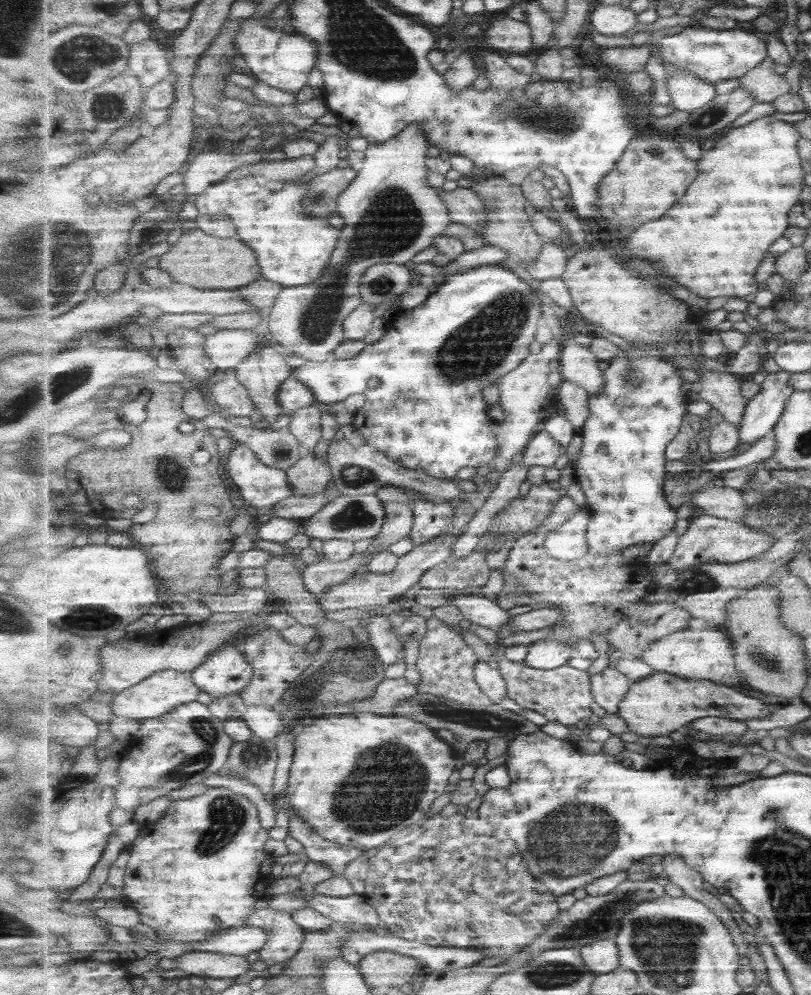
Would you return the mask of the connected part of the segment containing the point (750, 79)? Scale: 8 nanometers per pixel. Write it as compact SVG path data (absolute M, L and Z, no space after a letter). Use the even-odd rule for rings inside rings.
M767 57L759 66L740 78L740 86L747 89L759 103L772 104L773 100L791 90L791 84L785 77L773 71L774 63L773 59Z

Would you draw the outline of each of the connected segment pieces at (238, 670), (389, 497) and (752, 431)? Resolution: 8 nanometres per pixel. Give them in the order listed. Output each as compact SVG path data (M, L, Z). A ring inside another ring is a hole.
M236 644L225 645L213 651L204 663L201 663L192 673L195 684L211 695L212 698L221 698L233 693L240 693L252 679L254 668L250 660L236 647Z
M393 486L377 491L376 496L383 502L387 516L383 529L375 538L378 547L370 558L378 552L387 551L395 542L410 537L414 524L414 510L408 492L407 489Z
M783 370L765 375L761 390L747 403L739 427L741 444L752 445L763 436L772 435L795 391L789 380L791 373Z

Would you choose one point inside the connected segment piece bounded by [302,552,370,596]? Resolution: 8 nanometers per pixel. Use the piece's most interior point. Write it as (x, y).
(319, 576)

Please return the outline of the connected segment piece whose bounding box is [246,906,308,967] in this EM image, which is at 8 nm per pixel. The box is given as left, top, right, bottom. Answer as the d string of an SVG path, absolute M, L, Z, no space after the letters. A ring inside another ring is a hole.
M271 907L257 909L247 919L246 925L260 927L267 931L269 940L259 952L259 960L272 967L282 966L299 953L308 930L301 928L292 912Z

